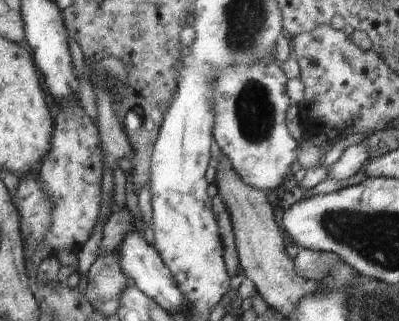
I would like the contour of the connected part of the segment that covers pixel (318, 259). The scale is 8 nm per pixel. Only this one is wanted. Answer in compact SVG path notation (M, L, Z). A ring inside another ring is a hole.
M301 248L294 258L295 272L307 280L322 281L325 276L331 274L333 264L339 262L339 256L325 251L317 252L311 249Z

